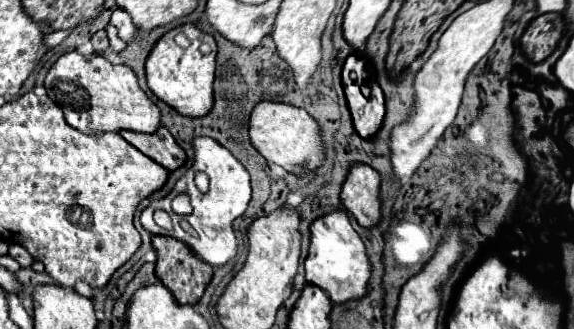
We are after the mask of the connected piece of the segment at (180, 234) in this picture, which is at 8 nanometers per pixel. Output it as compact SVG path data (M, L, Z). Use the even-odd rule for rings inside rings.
M197 135L191 139L191 145L193 145L193 151L195 151L195 161L193 161L193 167L187 169L187 173L175 183L173 191L169 195L165 195L163 199L157 199L155 205L149 205L143 209L141 213L141 223L143 227L149 231L149 233L155 233L155 235L171 235L183 243L187 243L197 257L201 257L205 263L217 267L217 265L225 265L235 253L237 253L237 239L233 235L233 219L243 215L245 209L247 209L247 203L251 199L251 185L249 185L249 173L247 169L239 163L239 159L235 159L231 155L231 151L227 151L223 145L219 145L215 139L211 137L205 137L205 135ZM201 169L209 175L209 191L207 193L201 193L197 189L197 185L193 183L193 177L195 177L195 171ZM177 193L189 193L191 197L191 205L193 205L193 213L191 215L183 215L183 219L187 219L193 229L195 229L195 235L189 235L187 231L181 229L179 221L181 221L181 215L173 213L171 209L171 199L177 195ZM153 209L165 209L171 219L173 219L173 229L163 229L159 227L155 221L153 221Z

